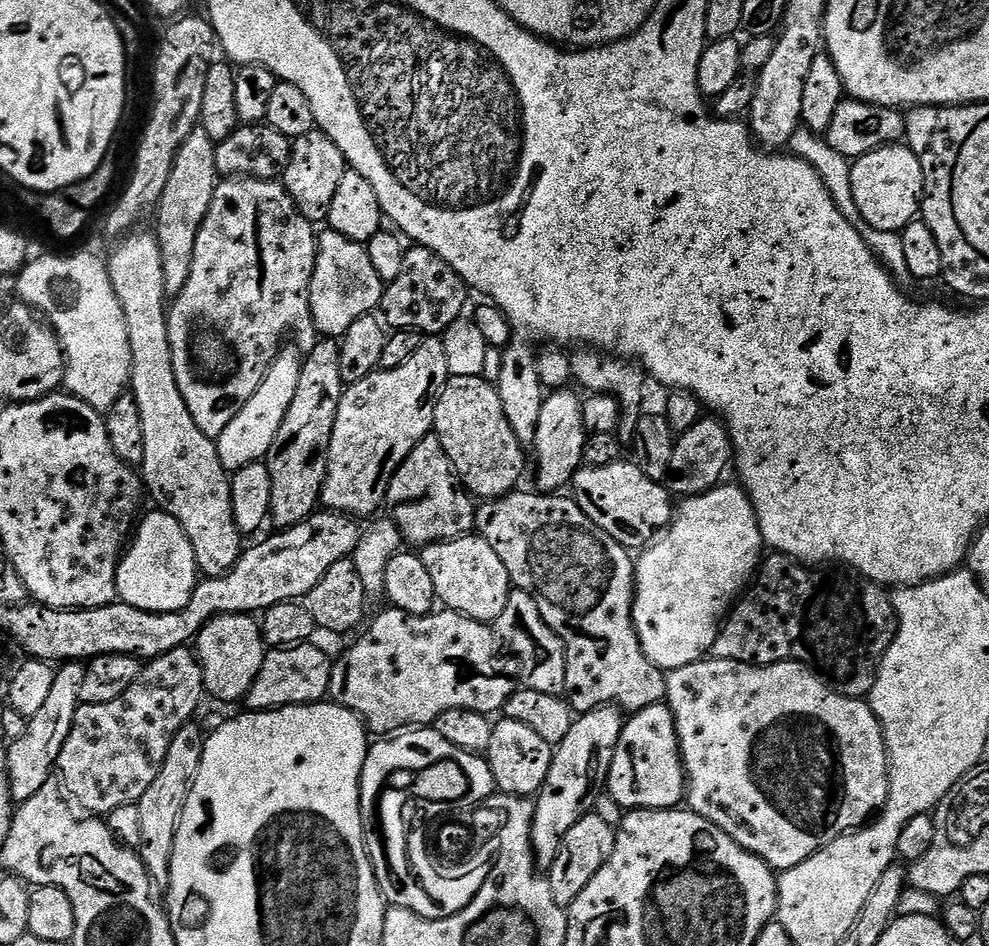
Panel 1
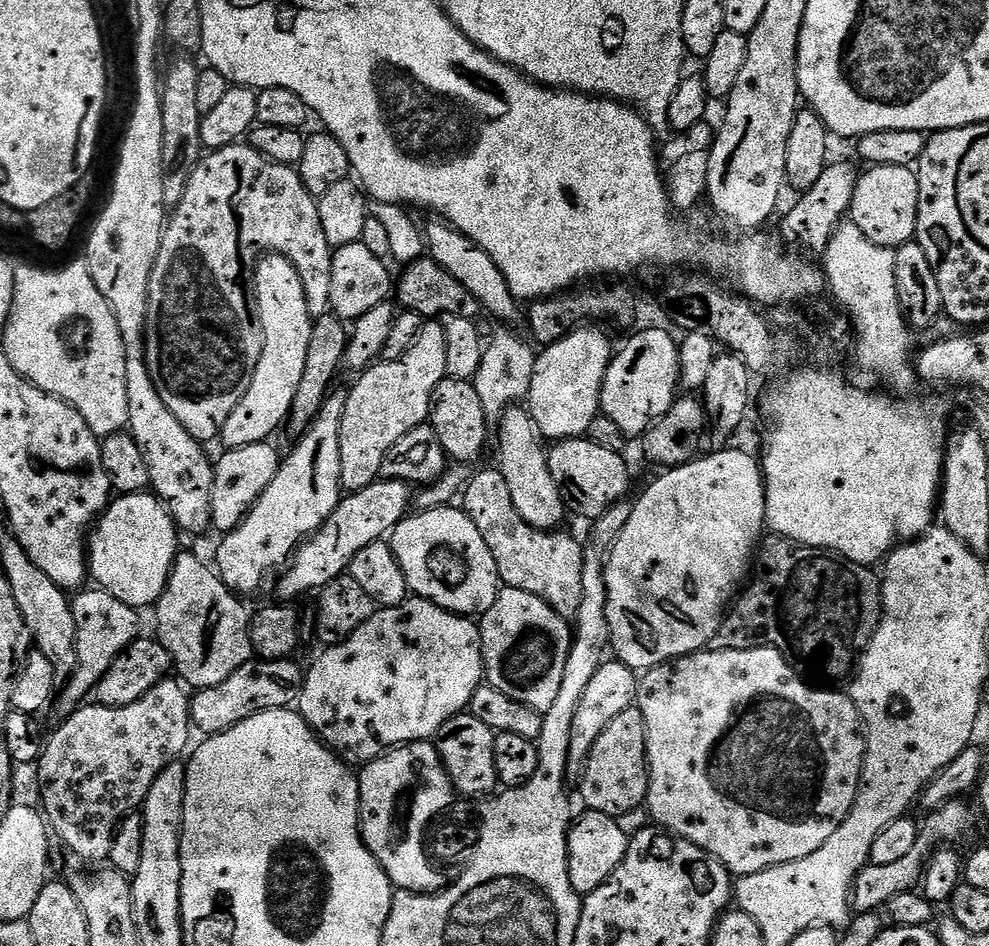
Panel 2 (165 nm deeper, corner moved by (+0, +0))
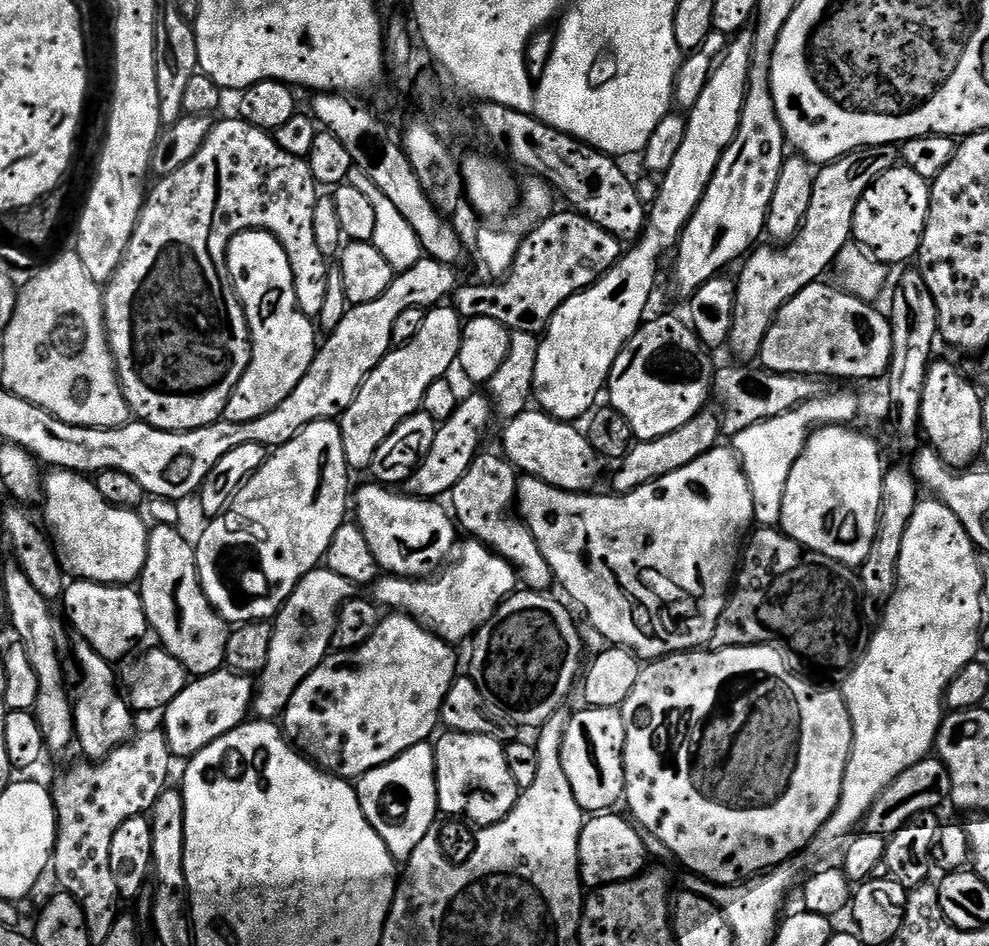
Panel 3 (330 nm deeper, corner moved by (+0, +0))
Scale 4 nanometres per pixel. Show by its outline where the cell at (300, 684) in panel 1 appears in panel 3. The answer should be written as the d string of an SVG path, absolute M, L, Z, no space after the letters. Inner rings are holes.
M221 670L214 674L189 679L188 685L162 710L162 731L173 757L191 758L222 738L230 730L249 719L254 708L254 680L251 676L239 676L236 672Z

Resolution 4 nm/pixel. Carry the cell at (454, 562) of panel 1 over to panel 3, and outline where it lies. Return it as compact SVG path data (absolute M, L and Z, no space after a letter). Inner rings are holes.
M371 482L354 496L354 520L360 525L374 558L385 573L405 578L428 578L439 573L453 559L458 548L458 525L449 509L432 498L421 498L411 494L399 496L399 491L389 490L379 482Z

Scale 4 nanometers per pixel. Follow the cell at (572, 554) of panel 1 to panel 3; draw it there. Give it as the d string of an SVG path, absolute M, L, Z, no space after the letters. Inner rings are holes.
M481 454L476 457L476 461L470 466L470 470L466 470L466 474L462 474L458 486L454 486L450 493L450 511L459 527L468 531L467 535L473 540L478 540L484 544L491 552L495 552L497 556L501 556L507 564L512 565L518 573L518 580L525 589L547 593L548 587L553 587L554 577L550 570L550 562L546 562L546 558L542 554L542 550L538 546L538 542L534 538L534 534L530 534L530 530L524 524L524 521L515 515L508 516L508 511L513 511L516 502L516 485L518 483L517 469L513 468L510 461L503 455L487 456Z

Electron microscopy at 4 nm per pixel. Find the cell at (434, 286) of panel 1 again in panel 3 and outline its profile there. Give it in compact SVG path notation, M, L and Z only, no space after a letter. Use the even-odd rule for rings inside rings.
M575 210L567 211L553 211L521 239L520 249L517 250L512 263L512 270L507 276L503 277L502 282L466 285L463 283L460 287L457 287L454 293L454 307L461 321L492 318L512 332L543 333L564 302L574 294L586 290L594 282L598 282L620 261L622 241L617 236L602 230L602 226L598 226L590 217Z

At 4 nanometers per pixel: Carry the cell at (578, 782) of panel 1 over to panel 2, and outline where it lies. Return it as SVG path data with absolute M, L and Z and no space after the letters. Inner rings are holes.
M609 659L594 674L594 679L586 686L582 694L582 702L578 702L578 710L574 712L574 726L570 730L570 754L568 755L569 777L576 778L584 771L584 765L588 763L594 744L598 738L602 738L602 732L618 714L622 714L628 708L633 707L638 700L638 676L631 668L621 664L619 660Z

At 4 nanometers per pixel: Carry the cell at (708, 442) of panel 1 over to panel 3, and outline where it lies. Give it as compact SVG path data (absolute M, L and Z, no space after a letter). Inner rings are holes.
M883 144L877 148L861 148L823 165L815 173L810 210L806 210L800 231L783 246L757 247L743 261L740 281L737 279L734 284L734 326L730 326L726 345L727 351L732 351L740 359L737 361L755 361L770 326L776 321L778 310L782 310L784 303L794 298L794 294L817 283L823 277L820 275L839 261L840 252L853 239L854 210L858 210L862 194L870 190L879 176L897 167L901 160L902 152L897 145Z

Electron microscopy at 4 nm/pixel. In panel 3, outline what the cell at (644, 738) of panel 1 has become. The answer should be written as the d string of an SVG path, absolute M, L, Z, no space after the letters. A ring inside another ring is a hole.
M619 707L581 709L573 711L562 738L562 770L566 770L578 806L588 814L604 814L624 800L626 722Z

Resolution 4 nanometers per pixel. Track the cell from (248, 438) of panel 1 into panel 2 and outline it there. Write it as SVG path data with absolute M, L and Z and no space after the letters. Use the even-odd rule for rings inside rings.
M265 254L256 264L254 291L264 335L262 358L258 358L254 378L250 378L250 386L246 394L242 394L242 402L234 406L230 418L226 418L222 426L218 440L224 443L225 449L271 441L272 435L279 428L283 429L292 415L298 382L302 382L302 370L306 370L306 350L310 346L314 317L308 313L306 290L298 270L284 256Z

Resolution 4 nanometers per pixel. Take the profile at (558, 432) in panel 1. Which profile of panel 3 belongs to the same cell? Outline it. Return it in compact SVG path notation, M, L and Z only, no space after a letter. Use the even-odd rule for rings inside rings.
M748 30L737 32L731 37L727 51L720 56L718 63L712 69L705 90L687 113L686 138L682 138L682 147L678 149L678 155L675 156L670 170L662 174L662 179L659 181L660 192L656 196L656 201L650 205L643 236L635 246L632 246L637 248L632 248L629 252L627 249L621 255L620 261L602 279L564 302L544 329L538 350L538 366L534 366L532 394L535 403L540 403L537 404L539 411L548 413L555 420L580 422L580 419L583 421L597 407L596 399L599 396L601 399L602 393L608 387L608 375L618 354L622 354L632 335L639 332L640 325L645 323L644 311L647 310L648 303L652 300L652 291L656 288L656 271L660 268L660 259L663 258L664 252L671 253L679 245L684 227L692 220L694 210L702 202L718 170L718 162L736 137L750 78L752 38L753 33Z

